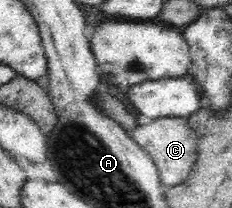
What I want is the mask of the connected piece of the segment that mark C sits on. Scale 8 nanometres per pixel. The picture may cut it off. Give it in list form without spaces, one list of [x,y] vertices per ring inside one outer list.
[[[184,117],[156,118],[149,124],[139,125],[131,134],[135,142],[153,157],[164,187],[183,184],[189,178],[197,160],[197,133],[183,119]]]

